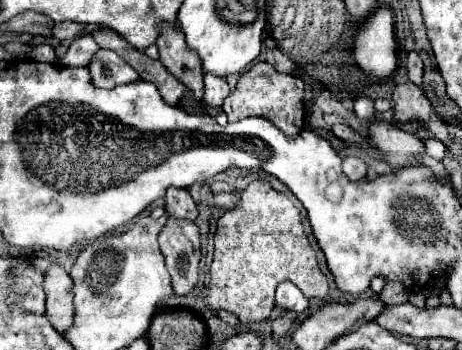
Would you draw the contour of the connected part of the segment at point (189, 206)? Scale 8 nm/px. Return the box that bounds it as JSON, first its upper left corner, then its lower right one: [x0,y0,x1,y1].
[164,187,198,221]

